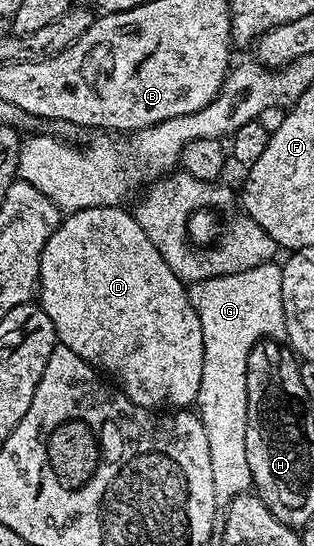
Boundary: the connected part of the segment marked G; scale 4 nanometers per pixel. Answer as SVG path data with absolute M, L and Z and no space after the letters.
M271 261L240 273L208 277L188 287L190 304L196 309L196 317L200 317L200 333L204 333L204 373L200 377L196 414L204 425L204 433L208 433L214 497L222 505L237 495L247 494L252 487L245 457L248 355L262 339L285 340L281 280L281 266Z

